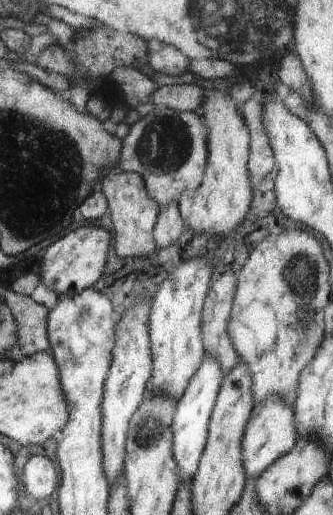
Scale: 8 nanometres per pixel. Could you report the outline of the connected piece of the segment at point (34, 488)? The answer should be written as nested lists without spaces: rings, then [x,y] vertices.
[[[48,456],[32,457],[22,475],[24,489],[36,499],[57,497],[61,485],[61,471]]]

